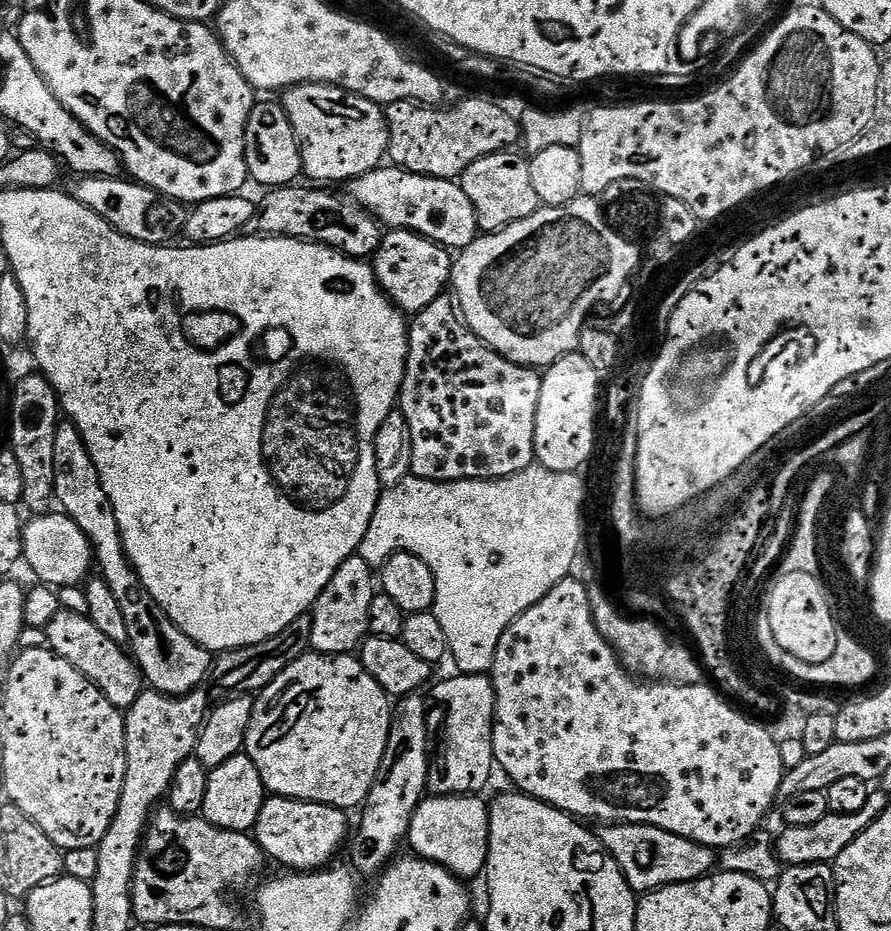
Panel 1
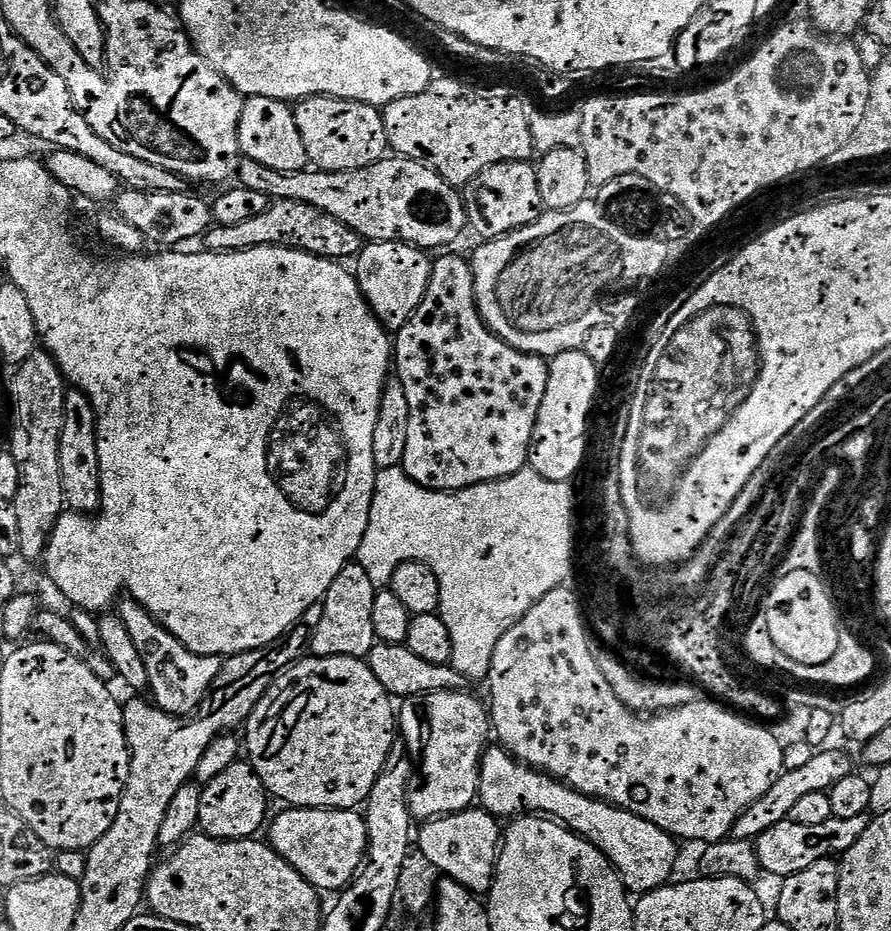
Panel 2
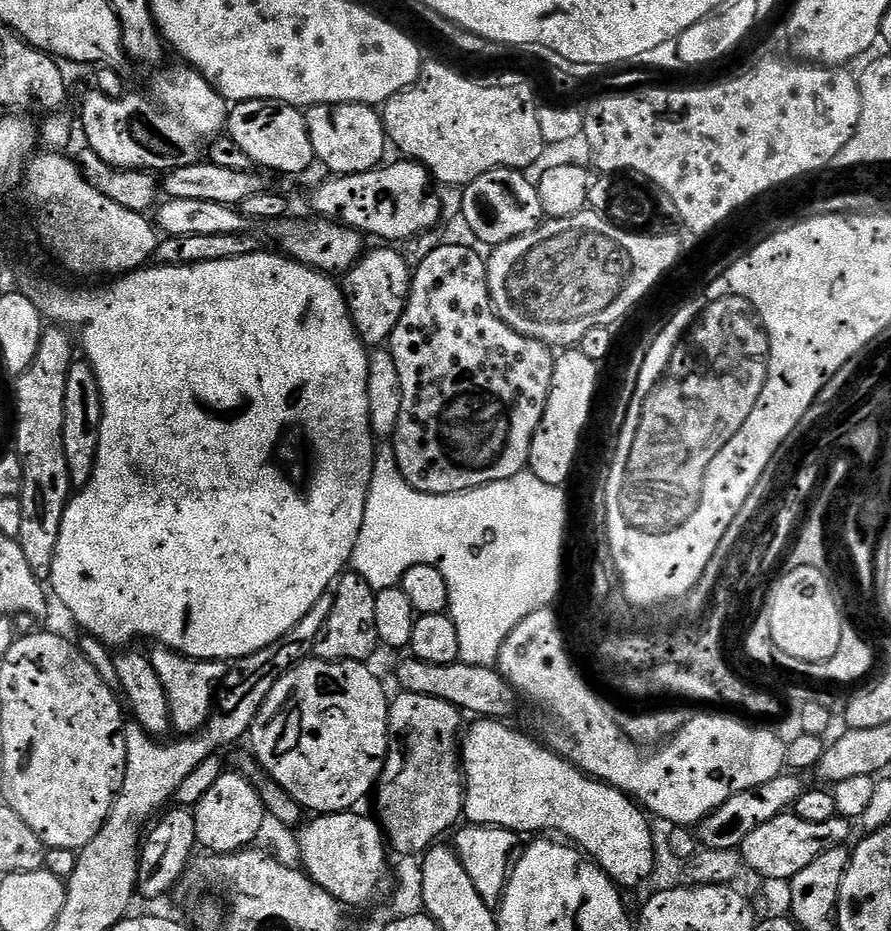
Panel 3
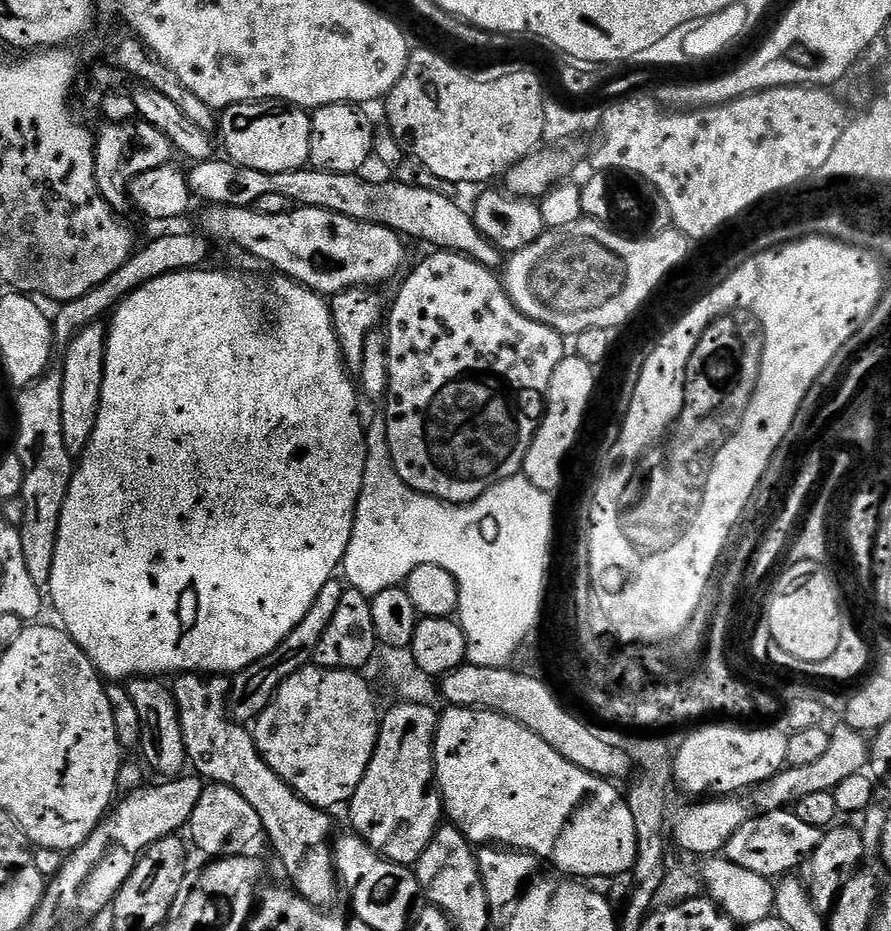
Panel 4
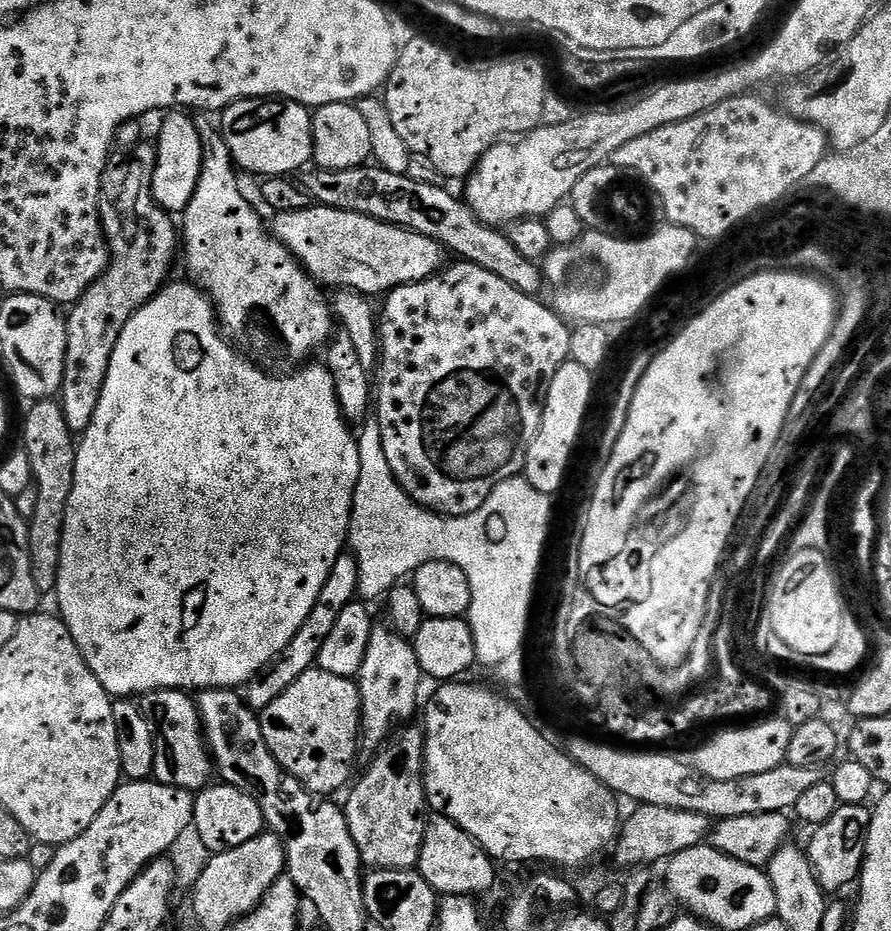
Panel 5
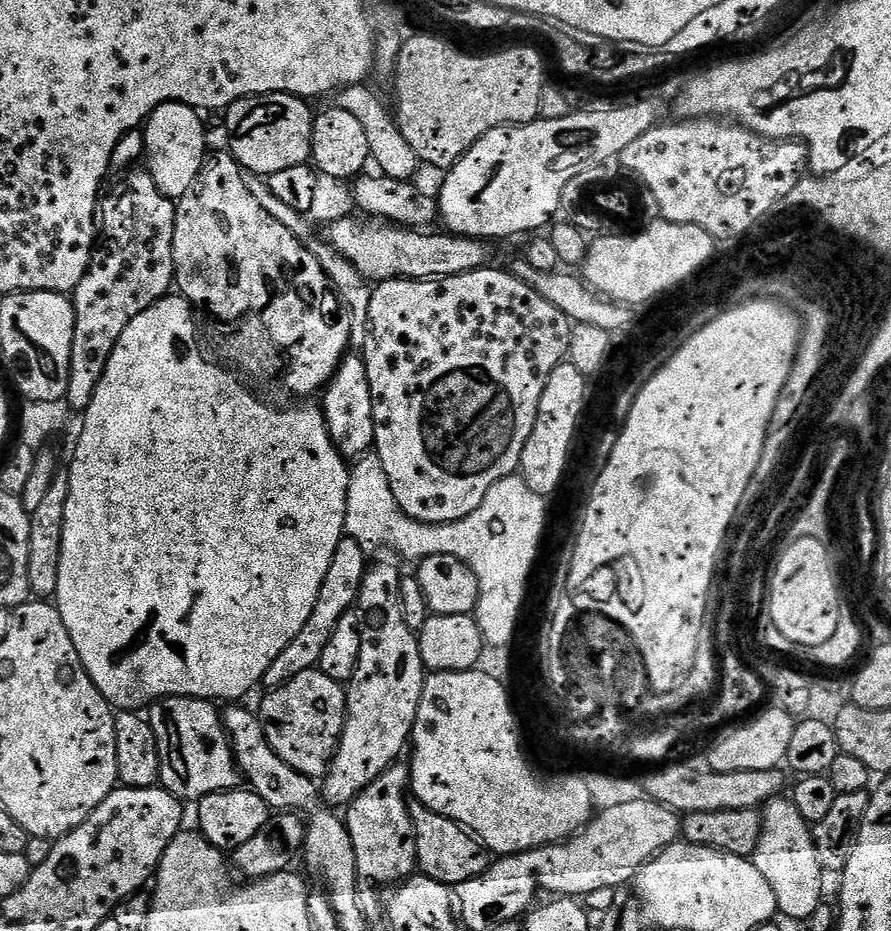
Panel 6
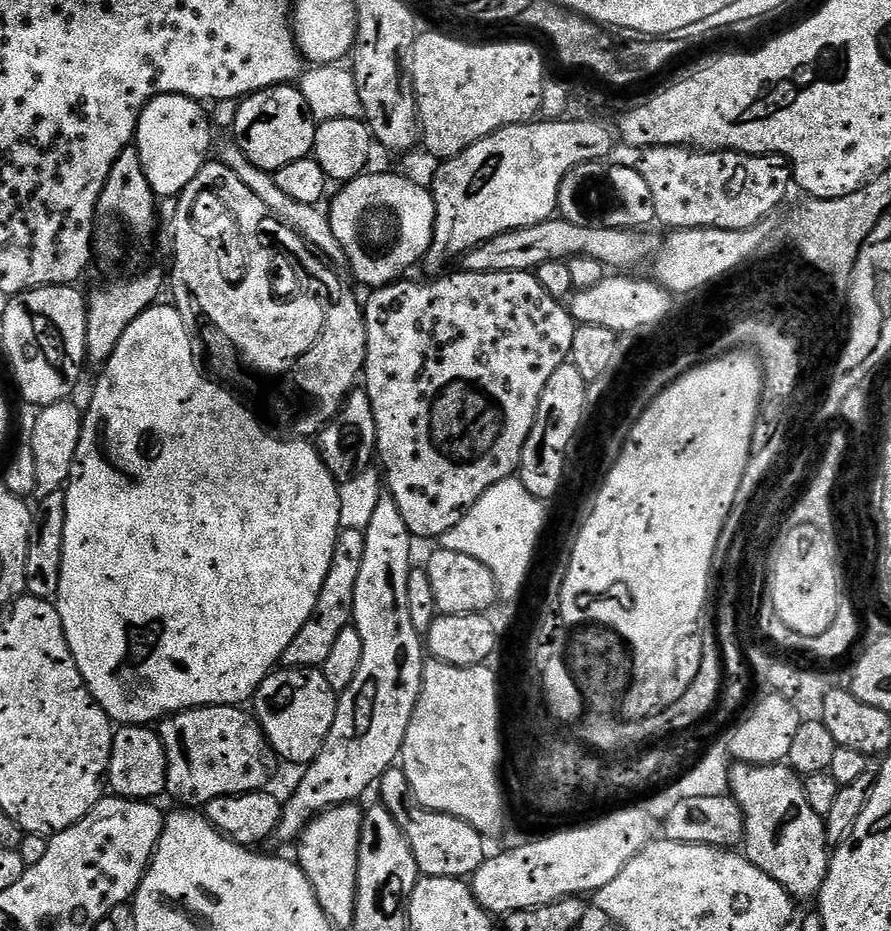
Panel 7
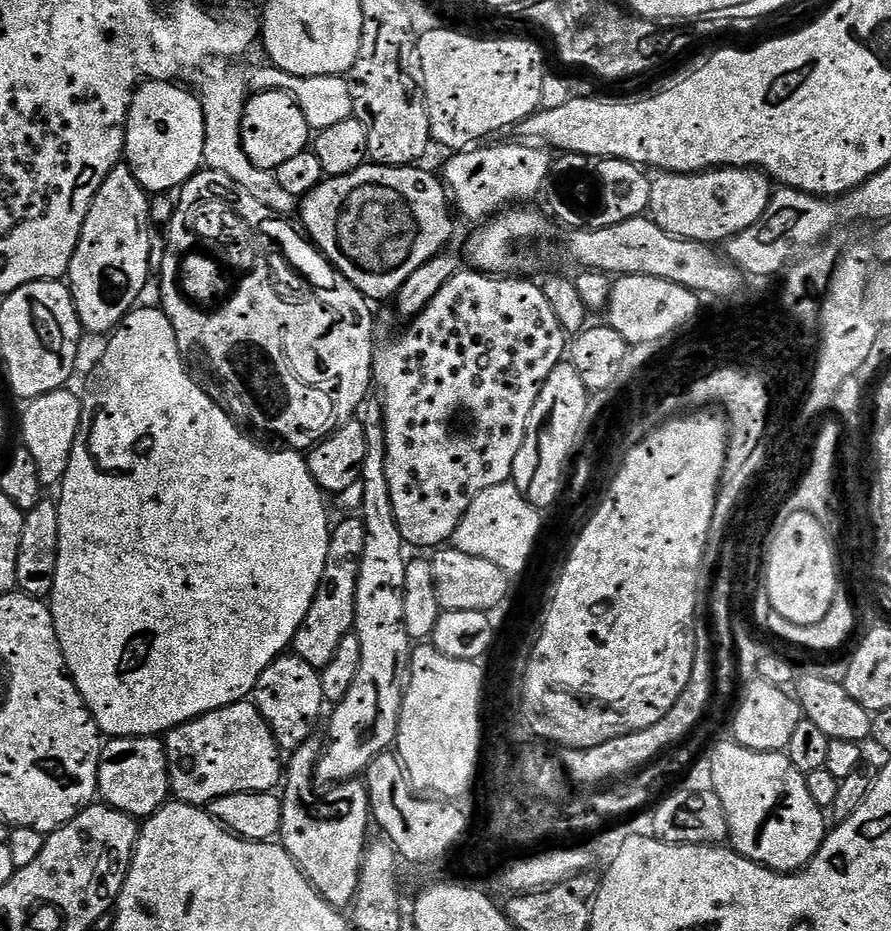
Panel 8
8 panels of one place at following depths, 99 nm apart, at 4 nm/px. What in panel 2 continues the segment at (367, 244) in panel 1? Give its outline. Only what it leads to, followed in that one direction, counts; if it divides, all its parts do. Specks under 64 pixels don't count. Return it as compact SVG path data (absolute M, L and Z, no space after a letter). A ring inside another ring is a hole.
M289 200L271 201L263 214L235 226L216 224L202 237L203 247L210 252L245 252L251 248L293 248L337 262L348 262L359 256L365 243L357 232L346 226L346 222L338 222L338 218L326 214L326 210L318 210L318 206L306 206L306 202Z

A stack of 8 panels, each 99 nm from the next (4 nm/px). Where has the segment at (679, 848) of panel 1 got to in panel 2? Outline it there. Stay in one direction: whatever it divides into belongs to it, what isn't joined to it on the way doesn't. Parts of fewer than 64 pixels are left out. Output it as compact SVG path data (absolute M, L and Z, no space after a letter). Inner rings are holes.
M492 746L485 751L480 759L480 795L479 807L497 818L519 818L525 814L539 814L544 818L551 818L568 828L584 840L589 840L595 848L602 853L615 868L620 881L632 894L652 892L655 888L662 888L673 879L672 871L676 868L677 837L669 832L662 831L654 822L646 822L646 818L638 818L638 814L627 812L625 808L615 808L605 800L595 800L593 796L583 796L567 784L560 783L553 776L537 772L526 764L520 763L516 757L511 756L506 749Z

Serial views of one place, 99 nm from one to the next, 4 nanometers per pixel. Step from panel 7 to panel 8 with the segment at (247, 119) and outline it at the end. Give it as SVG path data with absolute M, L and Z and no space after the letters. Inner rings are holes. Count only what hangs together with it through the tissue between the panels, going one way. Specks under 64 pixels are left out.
M257 92L249 99L242 114L242 146L246 150L246 158L250 158L254 166L269 170L282 166L282 162L294 158L297 154L309 151L310 129L306 114L302 114L298 102L289 92Z

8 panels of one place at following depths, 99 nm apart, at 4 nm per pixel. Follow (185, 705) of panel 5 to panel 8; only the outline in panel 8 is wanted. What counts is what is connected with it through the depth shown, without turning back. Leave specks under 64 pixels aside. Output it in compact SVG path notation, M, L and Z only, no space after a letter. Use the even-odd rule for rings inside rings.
M252 702L219 708L172 729L166 747L171 795L182 804L208 806L226 794L270 792L282 780L282 749Z

